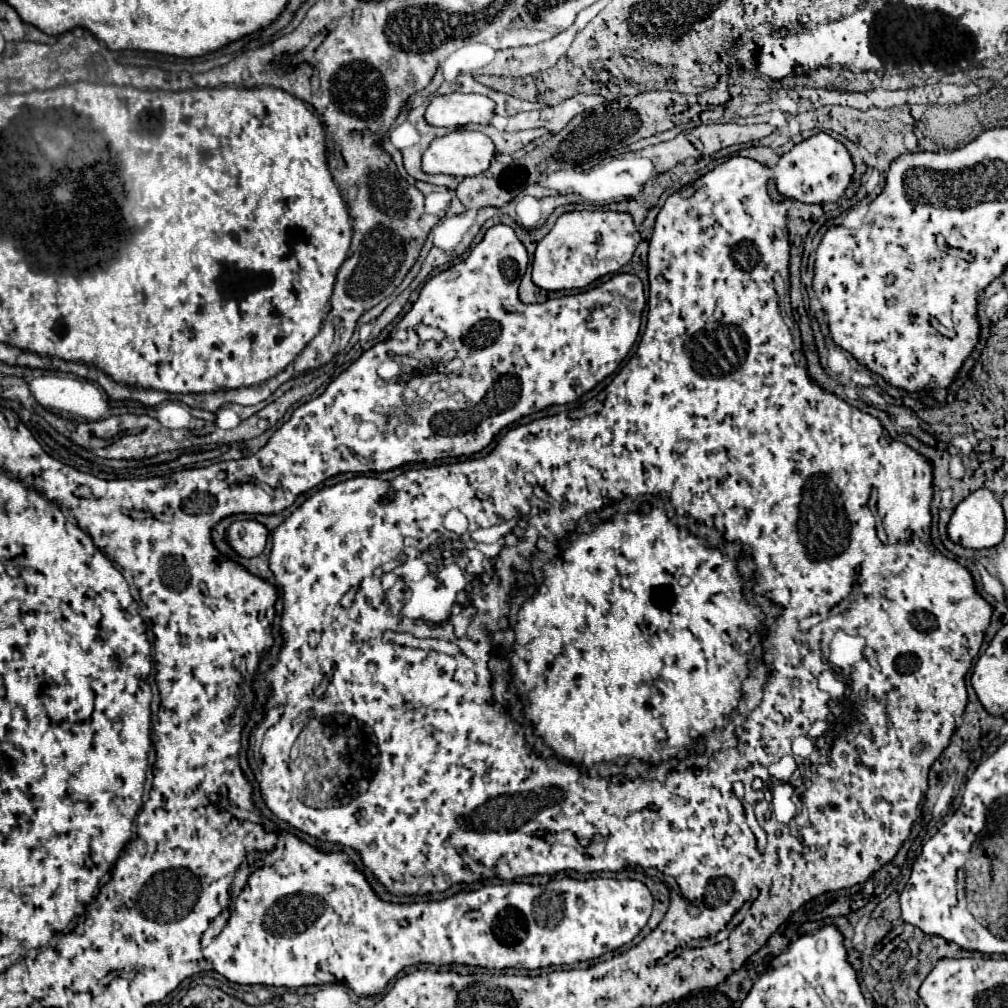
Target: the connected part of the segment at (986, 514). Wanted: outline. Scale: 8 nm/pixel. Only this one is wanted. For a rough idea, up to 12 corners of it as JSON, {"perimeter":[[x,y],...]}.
{"perimeter":[[980,488],[948,524],[952,542],[992,548],[1006,532],[1004,508]]}

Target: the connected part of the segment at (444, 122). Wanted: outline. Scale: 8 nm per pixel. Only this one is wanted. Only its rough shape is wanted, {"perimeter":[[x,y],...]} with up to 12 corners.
{"perimeter":[[484,94],[436,96],[432,126],[488,126],[494,100]]}

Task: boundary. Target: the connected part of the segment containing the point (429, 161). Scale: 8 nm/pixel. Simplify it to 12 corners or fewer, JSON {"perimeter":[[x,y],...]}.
{"perimeter":[[454,130],[422,156],[428,174],[478,176],[496,156],[486,134]]}

